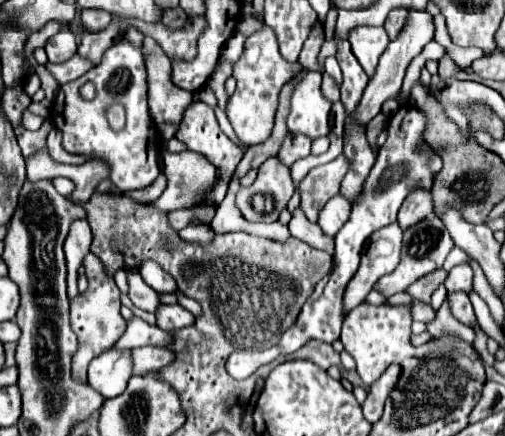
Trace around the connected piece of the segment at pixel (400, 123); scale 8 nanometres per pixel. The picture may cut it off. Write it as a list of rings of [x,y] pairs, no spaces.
[[[401,106],[395,112],[395,138],[387,138],[385,146],[377,152],[375,164],[363,182],[363,190],[357,196],[357,200],[351,206],[351,216],[343,224],[343,228],[335,236],[335,254],[333,254],[333,268],[327,278],[323,278],[313,292],[313,298],[307,300],[303,306],[297,322],[293,328],[289,328],[289,342],[291,346],[279,346],[283,354],[293,354],[299,350],[307,340],[321,340],[327,344],[333,344],[339,340],[341,334],[341,324],[345,320],[345,310],[343,310],[343,294],[349,284],[349,280],[355,276],[359,268],[359,258],[365,240],[379,228],[391,224],[397,220],[399,206],[403,204],[405,196],[415,188],[423,186],[429,188],[433,182],[433,172],[427,168],[425,156],[417,150],[417,142],[423,138],[423,128],[425,128],[425,114],[419,112],[413,106]]]

